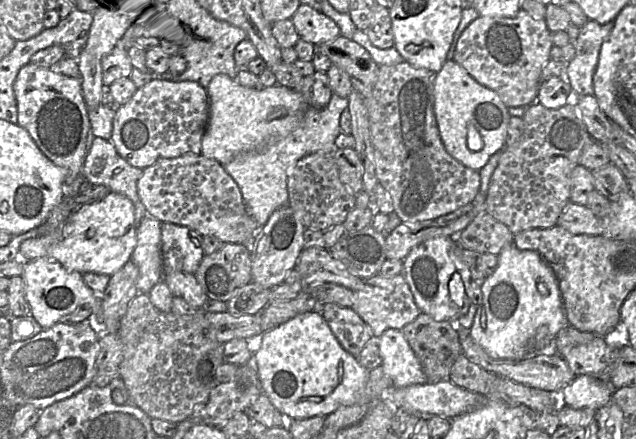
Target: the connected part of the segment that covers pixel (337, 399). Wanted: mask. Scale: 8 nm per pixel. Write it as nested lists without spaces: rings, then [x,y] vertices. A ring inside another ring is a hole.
[[[306,312],[295,316],[289,321],[263,332],[261,338],[261,346],[254,353],[254,365],[257,365],[257,374],[261,380],[262,394],[265,394],[273,406],[285,417],[286,422],[292,419],[307,419],[315,416],[326,417],[341,406],[352,406],[357,404],[371,404],[374,401],[367,401],[365,391],[369,378],[369,371],[361,366],[358,359],[347,352],[339,343],[328,323],[322,314],[317,312]]]

